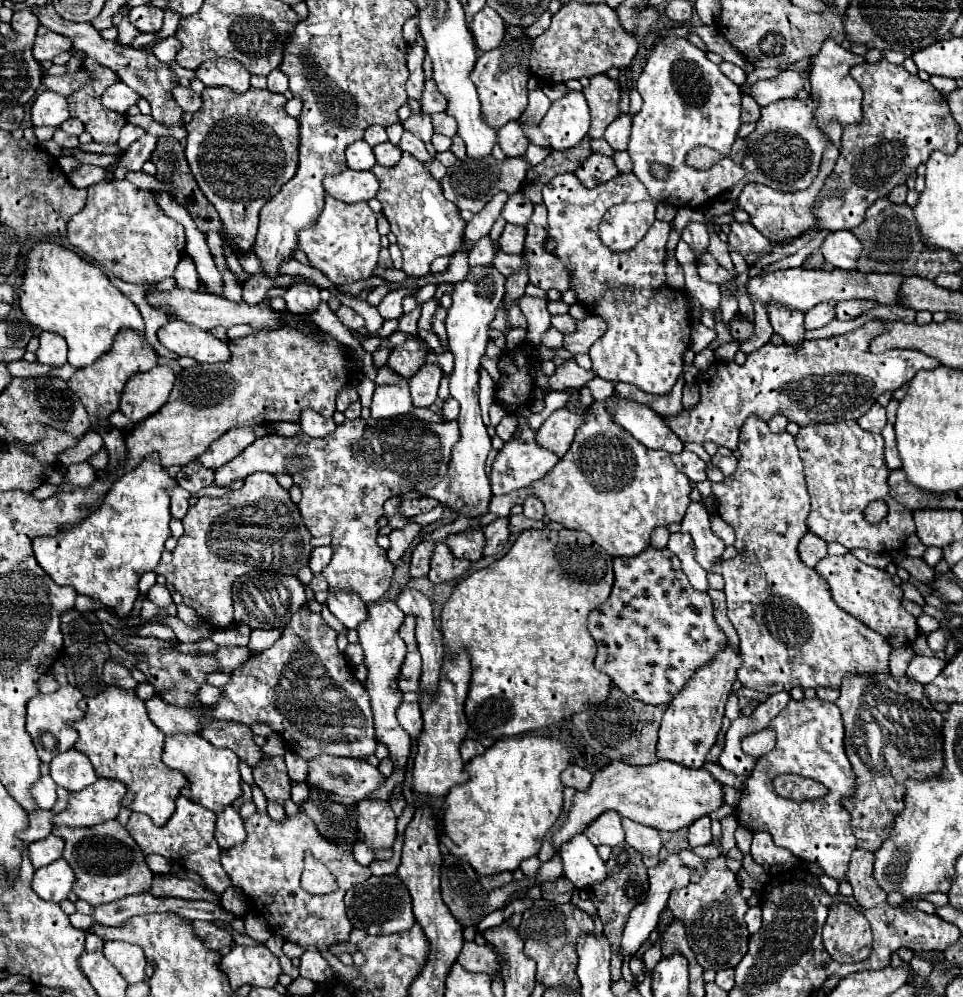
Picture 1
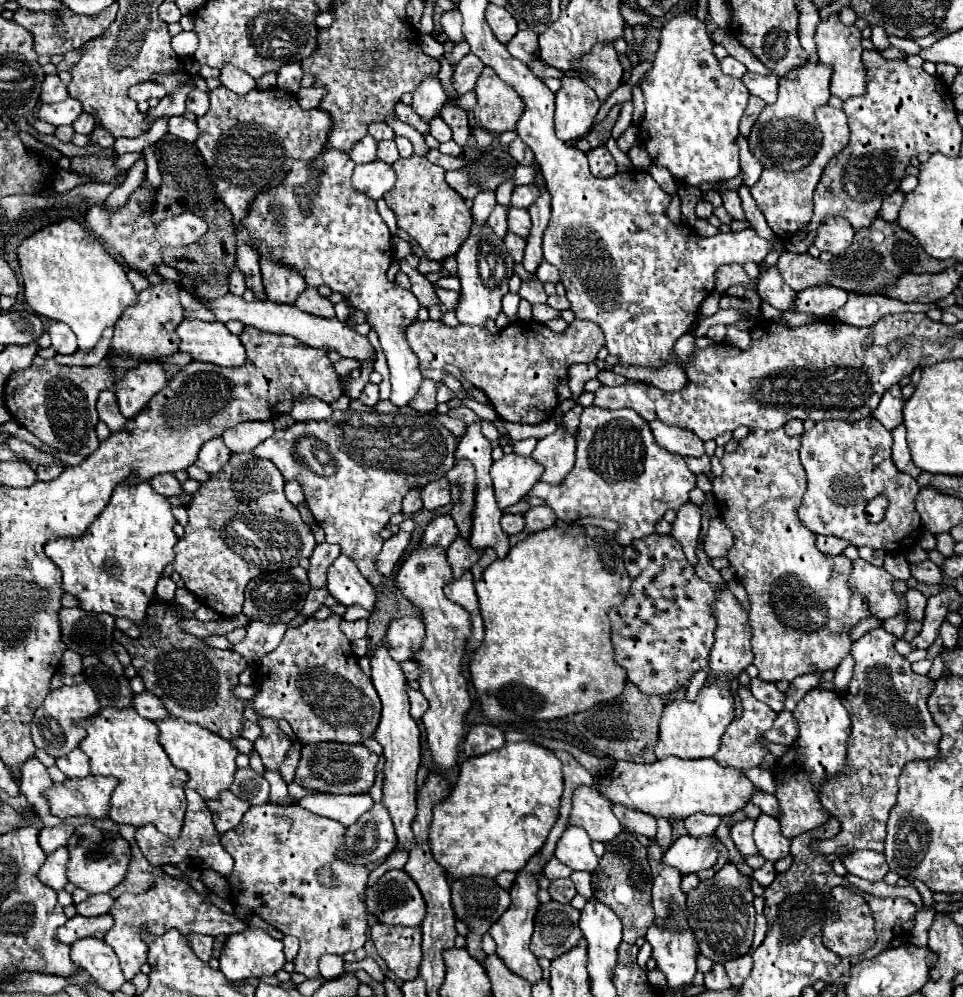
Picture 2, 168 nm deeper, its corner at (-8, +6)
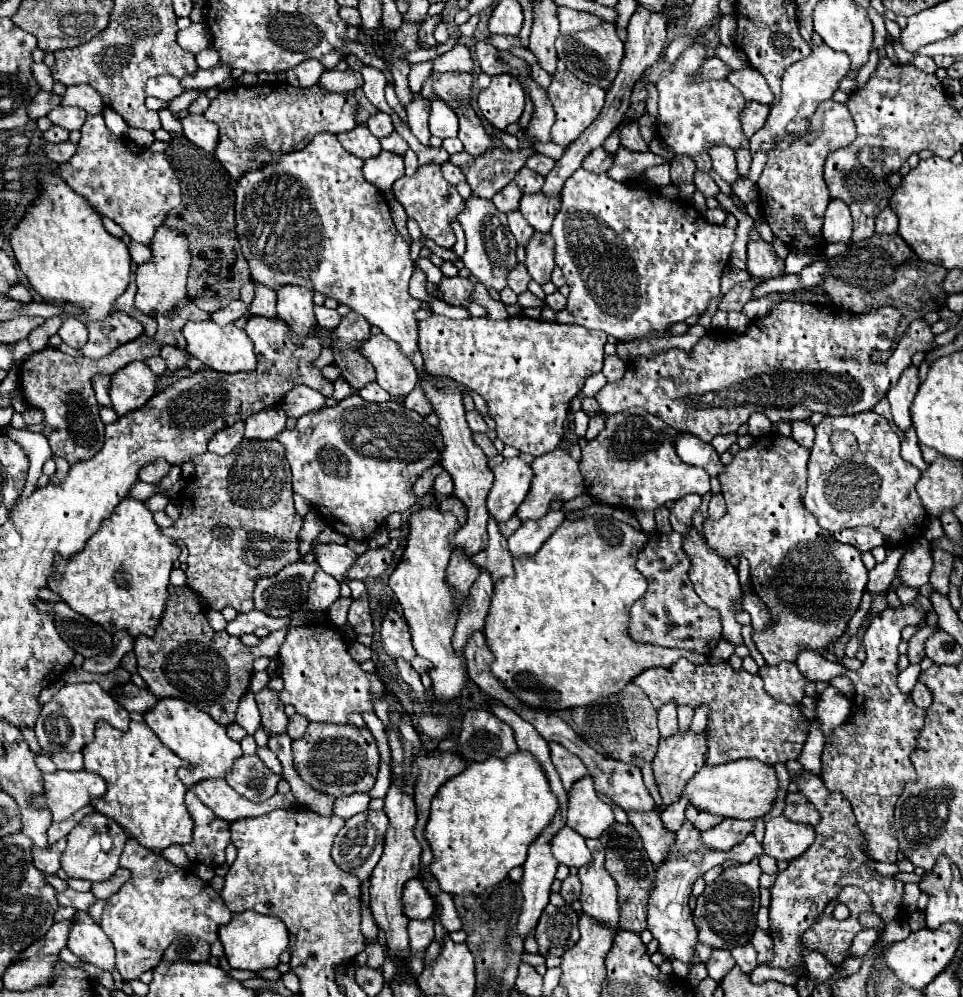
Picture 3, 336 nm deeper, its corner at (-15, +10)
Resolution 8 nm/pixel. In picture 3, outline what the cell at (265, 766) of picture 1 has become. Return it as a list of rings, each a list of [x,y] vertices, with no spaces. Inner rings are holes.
[[[262,688],[260,692],[256,692],[256,704],[262,714],[262,726],[270,734],[286,732],[288,716],[284,714],[284,704],[280,704],[278,692],[274,692],[270,688]]]

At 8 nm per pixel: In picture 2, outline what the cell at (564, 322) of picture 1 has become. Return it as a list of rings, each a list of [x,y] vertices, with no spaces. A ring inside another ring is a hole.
[[[535,304],[533,306],[533,318],[539,320],[539,322],[547,322],[547,320],[553,320],[553,318],[559,318],[561,312],[555,310],[555,308],[549,308],[547,304]]]

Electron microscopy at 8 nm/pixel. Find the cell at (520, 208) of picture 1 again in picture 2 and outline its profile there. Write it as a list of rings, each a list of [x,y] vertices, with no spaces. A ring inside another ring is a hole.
[[[529,184],[529,186],[519,186],[519,188],[515,188],[513,190],[513,196],[511,196],[511,206],[513,208],[529,208],[533,202],[535,202],[535,198],[539,196],[541,192],[539,192],[539,188],[535,186],[535,184]]]

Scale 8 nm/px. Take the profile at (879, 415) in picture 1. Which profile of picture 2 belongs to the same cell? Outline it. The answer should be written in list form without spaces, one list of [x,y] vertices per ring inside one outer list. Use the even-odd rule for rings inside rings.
[[[891,386],[883,394],[879,406],[873,410],[873,418],[879,420],[887,430],[893,430],[903,422],[903,398],[899,386]]]

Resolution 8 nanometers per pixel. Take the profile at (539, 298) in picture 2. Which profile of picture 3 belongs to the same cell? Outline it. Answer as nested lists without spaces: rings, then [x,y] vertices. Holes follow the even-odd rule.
[[[534,232],[532,240],[526,246],[526,268],[538,284],[546,284],[550,280],[554,262],[554,240],[548,232]]]

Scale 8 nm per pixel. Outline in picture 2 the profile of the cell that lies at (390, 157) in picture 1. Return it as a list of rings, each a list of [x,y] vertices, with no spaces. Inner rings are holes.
[[[385,140],[385,142],[379,142],[379,148],[377,148],[377,158],[387,162],[387,164],[393,164],[397,158],[399,158],[399,150],[395,146],[393,140]]]

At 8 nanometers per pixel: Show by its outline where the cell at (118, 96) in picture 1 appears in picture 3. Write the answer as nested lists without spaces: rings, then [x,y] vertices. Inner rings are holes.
[[[154,76],[146,84],[148,96],[154,96],[154,98],[160,98],[160,100],[166,100],[166,102],[174,100],[182,92],[184,92],[184,86],[174,76]]]

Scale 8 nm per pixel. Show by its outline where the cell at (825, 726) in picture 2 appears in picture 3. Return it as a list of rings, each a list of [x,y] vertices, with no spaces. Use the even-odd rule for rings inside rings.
[[[828,686],[816,700],[818,706],[818,720],[822,722],[822,730],[826,736],[832,734],[850,714],[850,700],[834,686]]]

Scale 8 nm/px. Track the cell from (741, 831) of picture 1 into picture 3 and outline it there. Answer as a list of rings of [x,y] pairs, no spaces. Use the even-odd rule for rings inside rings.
[[[682,822],[682,828],[676,832],[676,844],[672,844],[672,856],[664,860],[664,864],[656,866],[656,884],[652,886],[652,896],[648,898],[648,930],[652,936],[660,942],[660,952],[666,958],[676,958],[692,966],[692,956],[694,956],[694,946],[698,942],[696,936],[696,926],[692,922],[692,912],[688,908],[688,898],[692,894],[692,884],[706,874],[710,868],[722,864],[724,860],[732,860],[738,864],[748,864],[752,858],[762,856],[762,844],[756,842],[756,838],[750,834],[746,840],[738,846],[734,846],[728,852],[716,852],[710,848],[704,848],[700,844],[700,832],[692,826],[692,822]]]

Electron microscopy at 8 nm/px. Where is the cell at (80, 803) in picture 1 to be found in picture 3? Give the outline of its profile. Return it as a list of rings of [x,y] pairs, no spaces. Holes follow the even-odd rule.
[[[56,770],[52,774],[44,774],[42,782],[44,794],[34,796],[32,804],[36,804],[36,808],[48,808],[54,822],[70,818],[76,810],[90,804],[90,798],[104,796],[106,792],[104,778],[90,774],[86,770],[80,772]]]

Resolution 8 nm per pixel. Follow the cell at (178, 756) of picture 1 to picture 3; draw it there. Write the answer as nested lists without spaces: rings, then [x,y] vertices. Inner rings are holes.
[[[164,698],[154,704],[144,714],[146,724],[154,730],[154,734],[162,740],[164,746],[168,746],[176,756],[186,760],[194,774],[192,780],[204,780],[204,778],[224,778],[228,770],[232,768],[234,760],[242,756],[240,742],[234,742],[226,736],[226,728],[214,722],[204,710],[196,708],[194,704],[188,704],[180,698]]]

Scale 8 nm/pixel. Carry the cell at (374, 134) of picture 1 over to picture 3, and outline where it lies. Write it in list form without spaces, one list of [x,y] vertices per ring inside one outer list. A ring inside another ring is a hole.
[[[376,112],[370,120],[368,120],[368,130],[376,136],[376,138],[384,138],[388,134],[392,134],[394,130],[394,124],[392,124],[392,118],[390,114],[384,114],[384,112]]]

